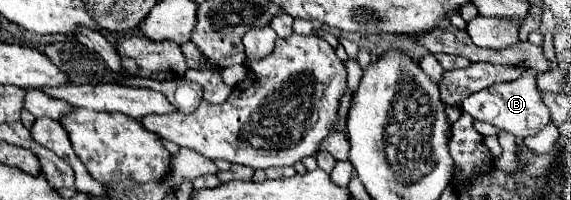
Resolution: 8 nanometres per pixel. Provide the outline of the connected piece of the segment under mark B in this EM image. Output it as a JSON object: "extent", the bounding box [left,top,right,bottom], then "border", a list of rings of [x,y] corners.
{"extent":[461,76,551,138],"border":[[[535,76],[517,78],[517,80],[511,80],[511,82],[489,86],[485,92],[475,92],[469,98],[463,100],[461,108],[467,114],[471,114],[475,120],[489,122],[497,128],[503,128],[503,130],[511,132],[515,138],[533,136],[551,120],[551,112],[543,102],[543,96],[537,88],[537,78]]]}

